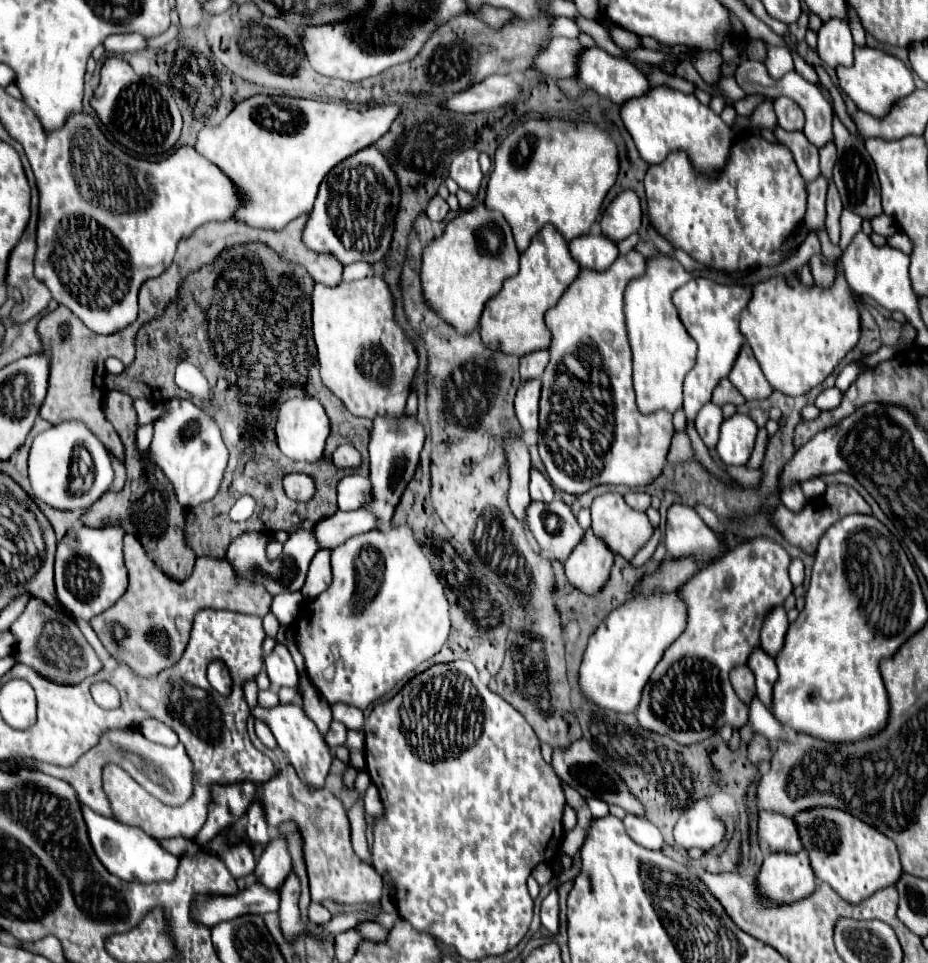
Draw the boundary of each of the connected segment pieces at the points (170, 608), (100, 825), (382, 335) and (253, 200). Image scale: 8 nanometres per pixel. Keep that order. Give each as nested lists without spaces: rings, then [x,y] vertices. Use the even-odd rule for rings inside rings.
[[[127,534],[125,566],[129,570],[127,594],[123,594],[115,606],[95,616],[91,626],[109,654],[125,662],[139,676],[153,676],[173,666],[181,658],[189,642],[193,616],[201,608],[227,608],[231,612],[261,618],[271,610],[273,596],[265,588],[237,578],[233,566],[225,558],[197,558],[195,574],[183,582],[177,582],[165,576],[159,566],[155,566],[133,534]]]
[[[81,804],[81,812],[83,812],[83,820],[87,826],[87,834],[89,834],[89,842],[93,846],[93,852],[97,854],[99,862],[117,878],[127,880],[127,882],[143,882],[143,884],[151,884],[151,882],[163,882],[163,880],[173,880],[177,866],[179,866],[179,858],[165,852],[155,838],[151,838],[149,834],[143,834],[143,830],[137,830],[135,826],[127,826],[121,824],[119,820],[101,816],[97,812],[93,812],[89,806]]]
[[[373,274],[355,282],[343,282],[339,288],[315,284],[313,290],[313,334],[319,350],[319,366],[323,384],[345,402],[347,410],[361,418],[375,418],[375,414],[401,414],[411,390],[411,380],[419,366],[415,344],[397,324],[393,312],[393,294],[383,278]]]
[[[251,96],[239,102],[231,114],[219,126],[205,126],[197,138],[197,152],[203,154],[207,160],[215,162],[233,182],[239,186],[239,192],[245,198],[243,208],[235,214],[237,220],[247,222],[255,228],[271,228],[279,230],[295,220],[299,214],[305,214],[313,208],[319,184],[323,178],[345,158],[353,156],[355,152],[369,148],[381,136],[385,136],[393,124],[393,120],[401,114],[403,106],[385,102],[377,104],[369,110],[353,110],[339,104],[315,102],[305,98],[291,98],[291,96]]]

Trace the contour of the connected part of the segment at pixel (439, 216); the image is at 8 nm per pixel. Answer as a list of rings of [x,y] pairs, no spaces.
[[[435,196],[435,198],[429,202],[425,214],[427,214],[427,218],[429,218],[431,222],[443,222],[443,220],[447,218],[447,214],[449,214],[449,204],[447,204],[441,196]]]

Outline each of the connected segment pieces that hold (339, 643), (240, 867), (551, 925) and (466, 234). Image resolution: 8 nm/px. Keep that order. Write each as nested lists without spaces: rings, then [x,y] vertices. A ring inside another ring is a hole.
[[[409,528],[373,530],[371,534],[361,534],[359,538],[347,540],[345,544],[341,544],[341,546],[337,546],[337,548],[331,550],[331,570],[333,570],[333,582],[331,582],[331,586],[309,604],[311,612],[299,612],[299,616],[295,620],[295,640],[299,642],[299,650],[303,654],[303,658],[305,658],[307,676],[309,676],[311,684],[321,692],[321,696],[329,704],[341,702],[341,704],[349,704],[349,706],[355,706],[359,710],[365,710],[369,704],[373,704],[383,694],[387,694],[409,672],[413,672],[421,662],[433,658],[443,648],[443,644],[447,642],[447,636],[449,636],[449,628],[451,628],[449,602],[447,602],[447,596],[445,596],[445,588],[439,582],[439,576],[433,572],[431,562],[423,554],[421,544],[415,540],[415,536],[413,536],[413,532]]]
[[[219,834],[203,848],[219,856],[225,862],[227,870],[237,880],[249,876],[255,870],[255,858],[244,840],[241,840],[237,846],[228,846],[223,834]]]
[[[553,890],[542,901],[540,909],[541,925],[552,934],[556,934],[560,928],[559,912],[559,896],[557,896],[557,890]]]
[[[477,204],[453,218],[443,236],[435,238],[423,252],[421,282],[425,298],[433,308],[451,322],[461,334],[469,334],[485,308],[485,302],[501,290],[505,278],[519,270],[519,250],[515,246],[511,226],[501,212]]]

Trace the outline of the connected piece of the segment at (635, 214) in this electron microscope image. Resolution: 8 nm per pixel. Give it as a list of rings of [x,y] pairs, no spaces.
[[[623,190],[603,212],[601,228],[603,234],[619,242],[631,236],[641,226],[643,210],[639,196],[633,190]]]

